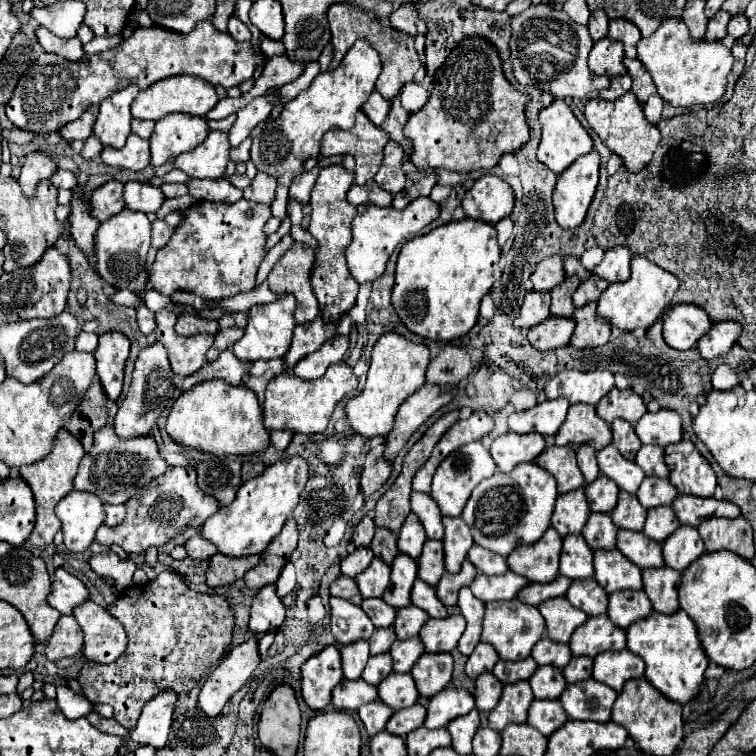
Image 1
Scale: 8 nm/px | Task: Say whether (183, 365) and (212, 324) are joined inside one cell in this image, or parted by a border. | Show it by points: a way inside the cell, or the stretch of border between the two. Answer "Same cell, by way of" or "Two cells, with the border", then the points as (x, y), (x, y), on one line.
Two cells, with the border (178, 317), (178, 319), (176, 319), (175, 326), (175, 330), (176, 333), (178, 333), (178, 335), (189, 337), (195, 334), (215, 334)

